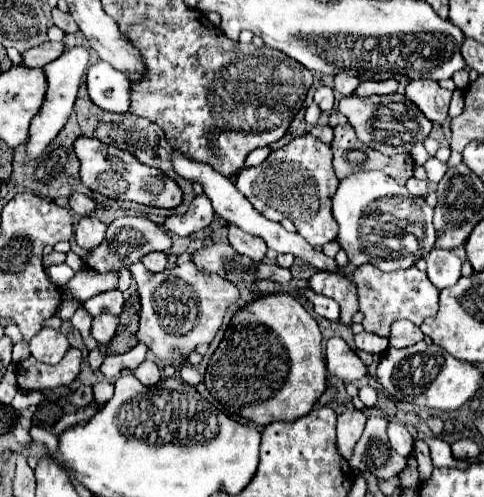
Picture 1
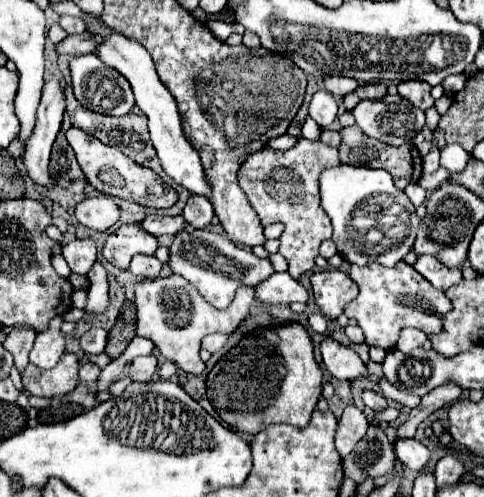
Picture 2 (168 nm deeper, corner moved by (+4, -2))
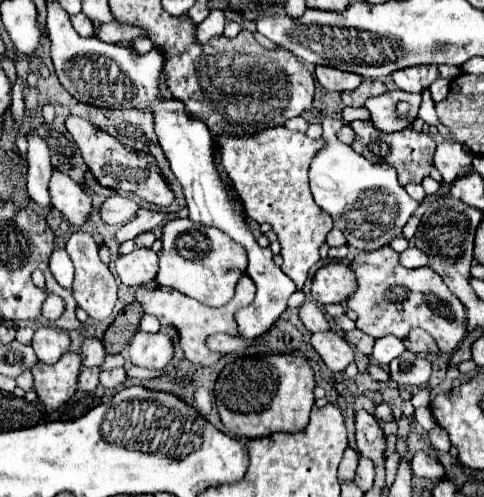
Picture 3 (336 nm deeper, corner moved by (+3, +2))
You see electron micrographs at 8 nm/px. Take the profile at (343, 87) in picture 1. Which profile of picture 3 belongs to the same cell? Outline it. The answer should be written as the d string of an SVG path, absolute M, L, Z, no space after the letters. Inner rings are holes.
M317 66L315 68L315 78L329 92L355 90L363 82L363 78L359 74L335 70L335 68L329 68L329 66Z

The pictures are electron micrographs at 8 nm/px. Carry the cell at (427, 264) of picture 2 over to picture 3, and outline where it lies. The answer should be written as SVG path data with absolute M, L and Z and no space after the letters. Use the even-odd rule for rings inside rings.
M409 246L407 250L403 250L399 254L399 262L405 268L419 268L419 266L427 266L427 258L423 250L417 250L415 246Z

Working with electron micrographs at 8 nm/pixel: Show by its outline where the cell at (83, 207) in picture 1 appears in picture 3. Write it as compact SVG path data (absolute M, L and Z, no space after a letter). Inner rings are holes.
M111 196L101 206L101 218L107 224L125 224L129 222L139 210L139 204L125 196Z

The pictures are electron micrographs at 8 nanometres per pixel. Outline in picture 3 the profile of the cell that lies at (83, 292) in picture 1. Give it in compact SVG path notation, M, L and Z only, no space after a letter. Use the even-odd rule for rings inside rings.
M245 274L245 276L239 278L237 288L235 288L235 296L231 298L231 302L227 302L221 308L205 306L205 304L201 304L201 302L197 302L197 300L177 292L177 290L169 290L169 288L163 288L163 286L157 286L157 288L151 288L151 290L149 288L137 288L135 294L137 294L137 302L143 306L145 314L153 314L153 316L157 316L161 320L163 326L171 324L171 326L175 326L179 330L181 348L185 352L185 358L189 358L195 364L209 366L209 364L217 364L221 354L207 348L207 344L205 344L207 336L217 334L217 332L225 332L225 334L237 336L239 330L237 330L237 322L235 322L235 312L239 308L249 306L253 302L253 298L255 298L255 292L257 292L257 288L255 288L253 280Z

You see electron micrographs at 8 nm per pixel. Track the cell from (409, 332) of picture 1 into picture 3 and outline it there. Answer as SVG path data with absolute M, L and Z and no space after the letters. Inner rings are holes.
M417 328L417 330L411 330L409 338L405 338L405 344L407 344L407 350L411 352L439 352L439 346L437 342L431 338L431 334L427 334L425 330Z

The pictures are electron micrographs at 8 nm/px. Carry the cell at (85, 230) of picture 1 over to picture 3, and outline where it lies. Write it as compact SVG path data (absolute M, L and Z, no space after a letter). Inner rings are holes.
M77 230L69 236L65 250L75 266L75 280L73 280L73 298L77 300L77 306L83 308L91 318L95 320L105 320L111 310L115 308L117 302L117 282L113 278L113 274L109 272L109 268L99 260L97 254L97 244L91 238L91 234Z

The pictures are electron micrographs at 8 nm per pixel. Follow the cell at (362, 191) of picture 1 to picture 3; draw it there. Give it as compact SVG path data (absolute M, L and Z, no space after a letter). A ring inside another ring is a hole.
M325 118L321 126L325 146L315 154L309 166L311 194L317 206L331 214L335 228L345 234L349 246L363 252L387 246L389 240L401 236L405 222L421 206L421 202L413 200L397 182L397 172L393 166L373 164L357 154L351 146L339 142L337 130L343 126L341 120Z

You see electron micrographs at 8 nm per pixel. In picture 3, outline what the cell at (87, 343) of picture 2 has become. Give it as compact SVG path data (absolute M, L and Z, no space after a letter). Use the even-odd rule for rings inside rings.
M87 338L83 342L83 350L81 350L81 360L85 368L101 368L105 358L105 348L101 344L101 340L97 338Z

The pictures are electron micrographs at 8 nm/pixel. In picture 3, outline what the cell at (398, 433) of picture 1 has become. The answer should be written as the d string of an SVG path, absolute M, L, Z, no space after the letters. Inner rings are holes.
M425 452L415 454L415 458L411 460L411 470L415 476L429 478L429 480L443 480L445 478L445 466Z

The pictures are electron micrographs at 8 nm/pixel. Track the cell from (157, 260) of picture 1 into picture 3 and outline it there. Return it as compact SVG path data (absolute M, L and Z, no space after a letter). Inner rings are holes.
M147 248L133 250L115 260L115 270L125 286L145 286L157 276L157 254Z

